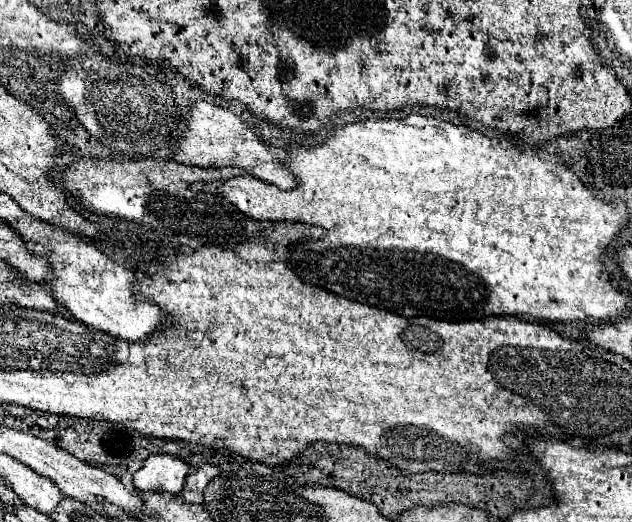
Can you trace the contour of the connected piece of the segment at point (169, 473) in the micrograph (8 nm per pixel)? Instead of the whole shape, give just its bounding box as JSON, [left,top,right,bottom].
[133,454,189,494]

